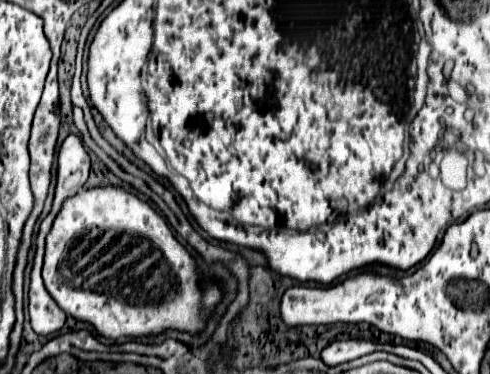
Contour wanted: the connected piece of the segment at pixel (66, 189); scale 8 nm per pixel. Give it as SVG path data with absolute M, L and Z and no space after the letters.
M69 134L63 140L59 154L57 154L57 186L55 186L53 206L51 206L51 212L47 214L47 218L41 222L37 238L45 238L63 200L81 190L81 186L85 184L85 180L89 176L89 168L91 168L91 160L87 156L83 142L77 136Z

